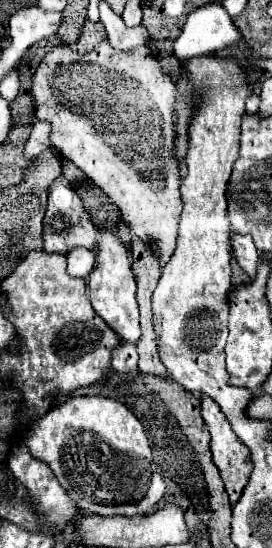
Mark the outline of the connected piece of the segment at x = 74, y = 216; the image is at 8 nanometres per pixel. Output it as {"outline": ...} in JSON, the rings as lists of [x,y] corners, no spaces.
{"outline":[[[56,178],[48,190],[48,206],[44,214],[44,250],[68,254],[76,246],[84,246],[88,250],[96,250],[98,230],[90,222],[90,214],[84,210],[76,190],[66,178]]]}

